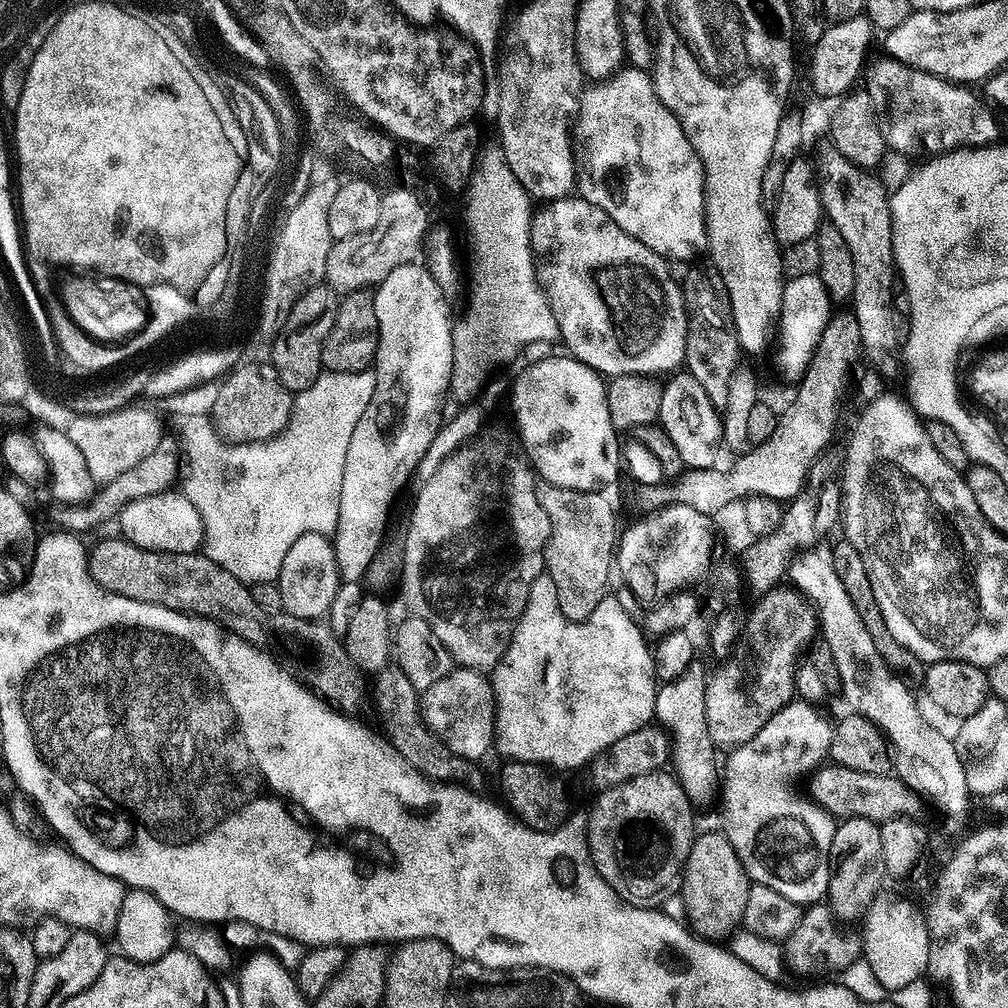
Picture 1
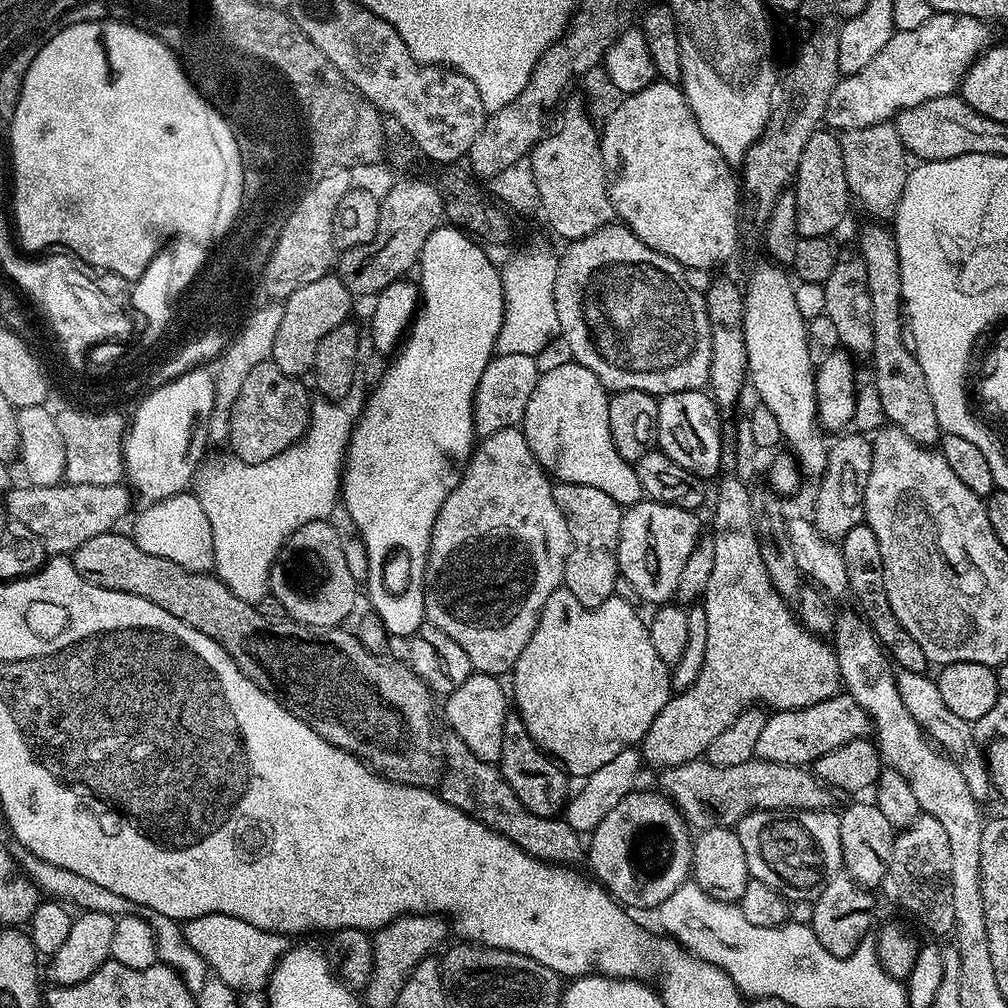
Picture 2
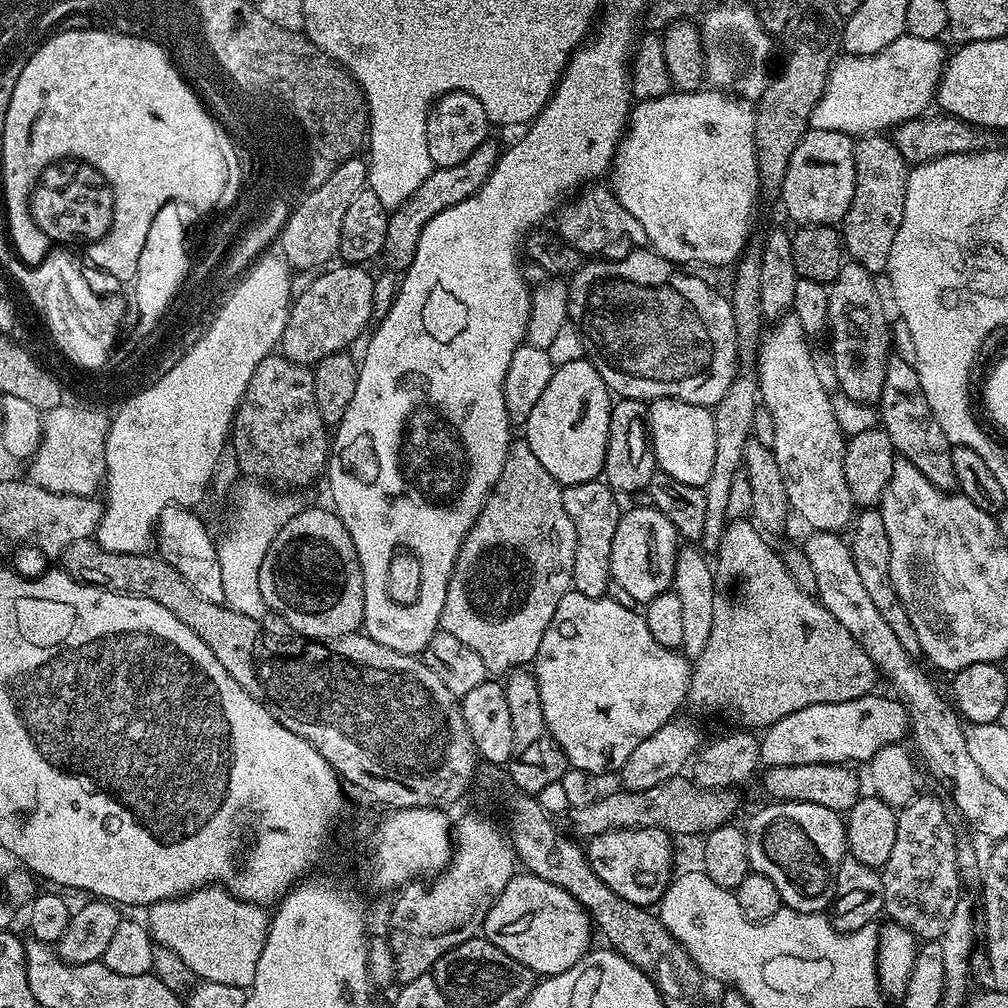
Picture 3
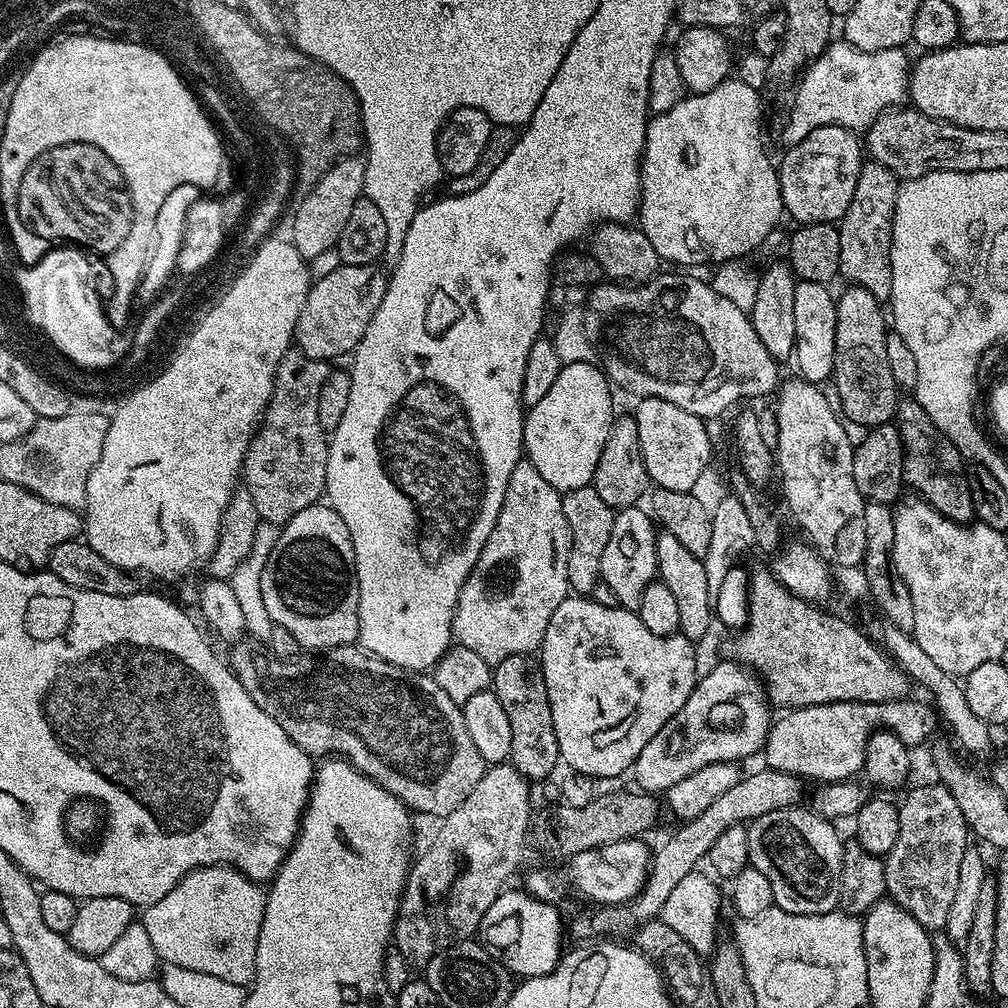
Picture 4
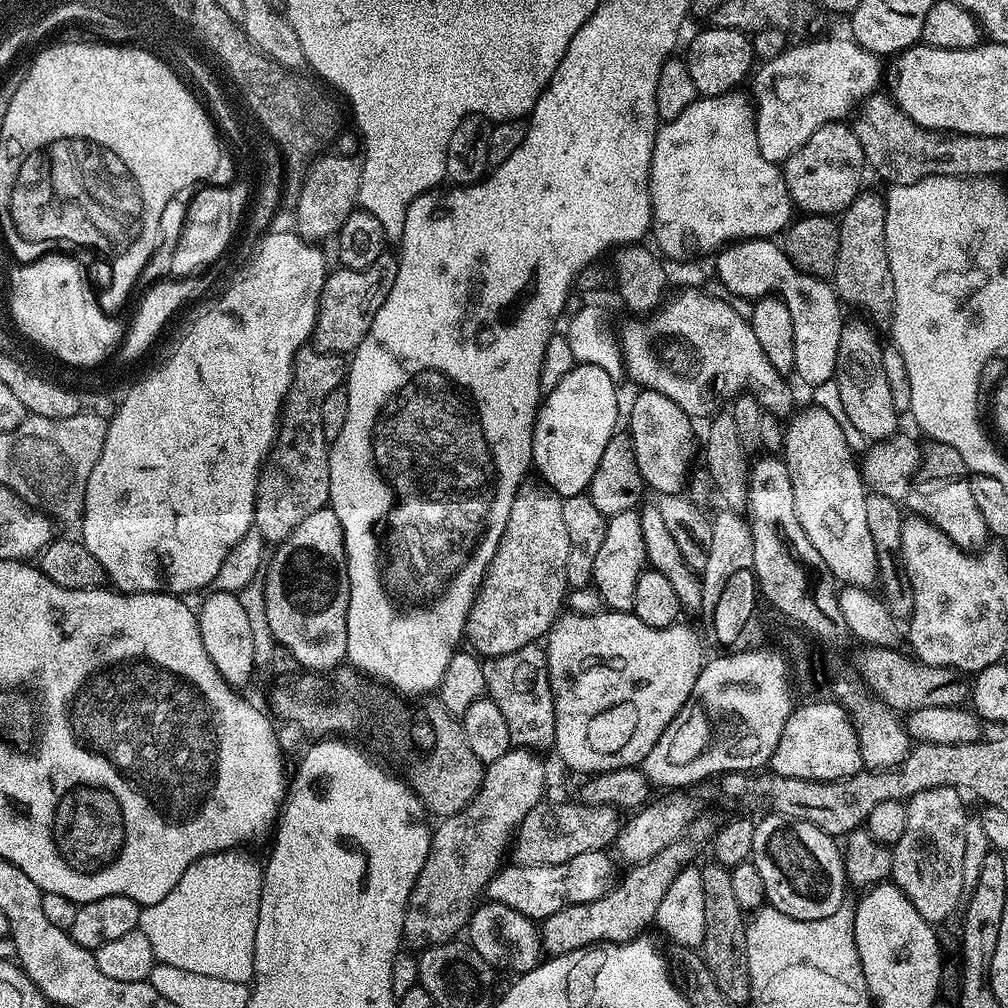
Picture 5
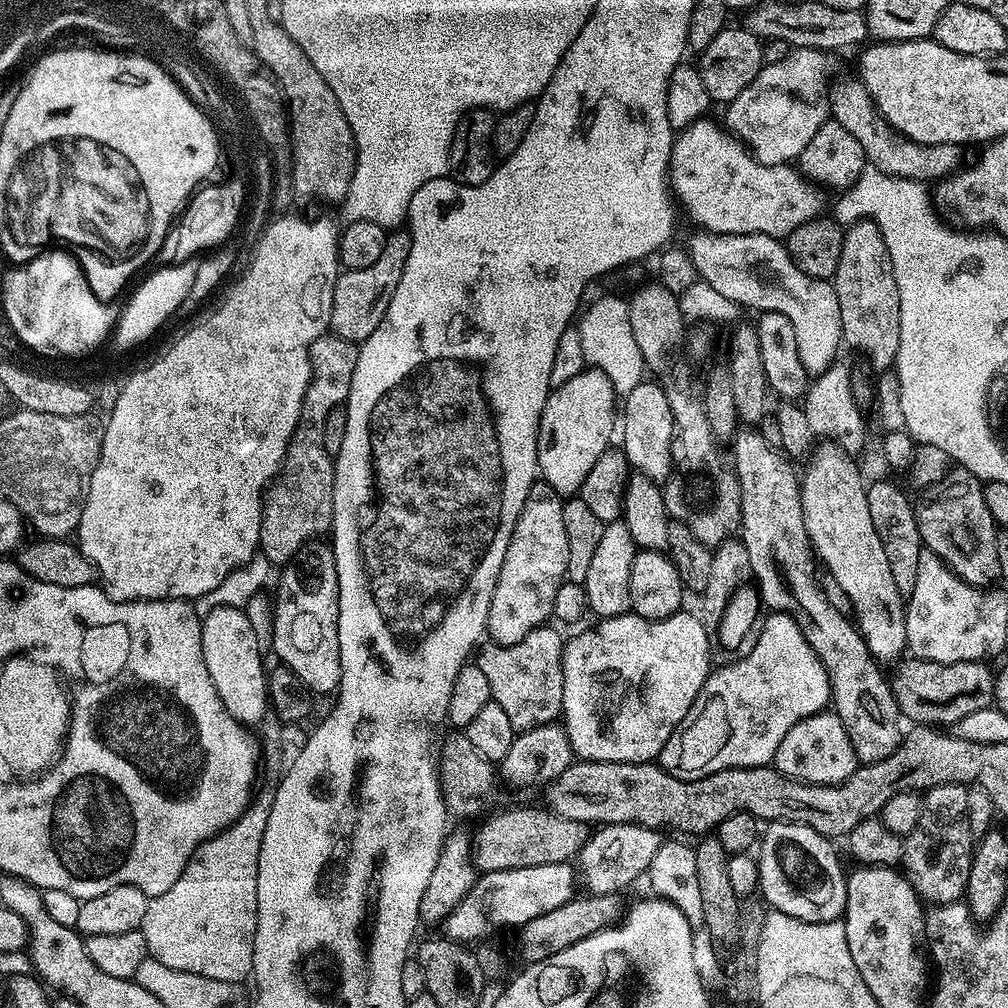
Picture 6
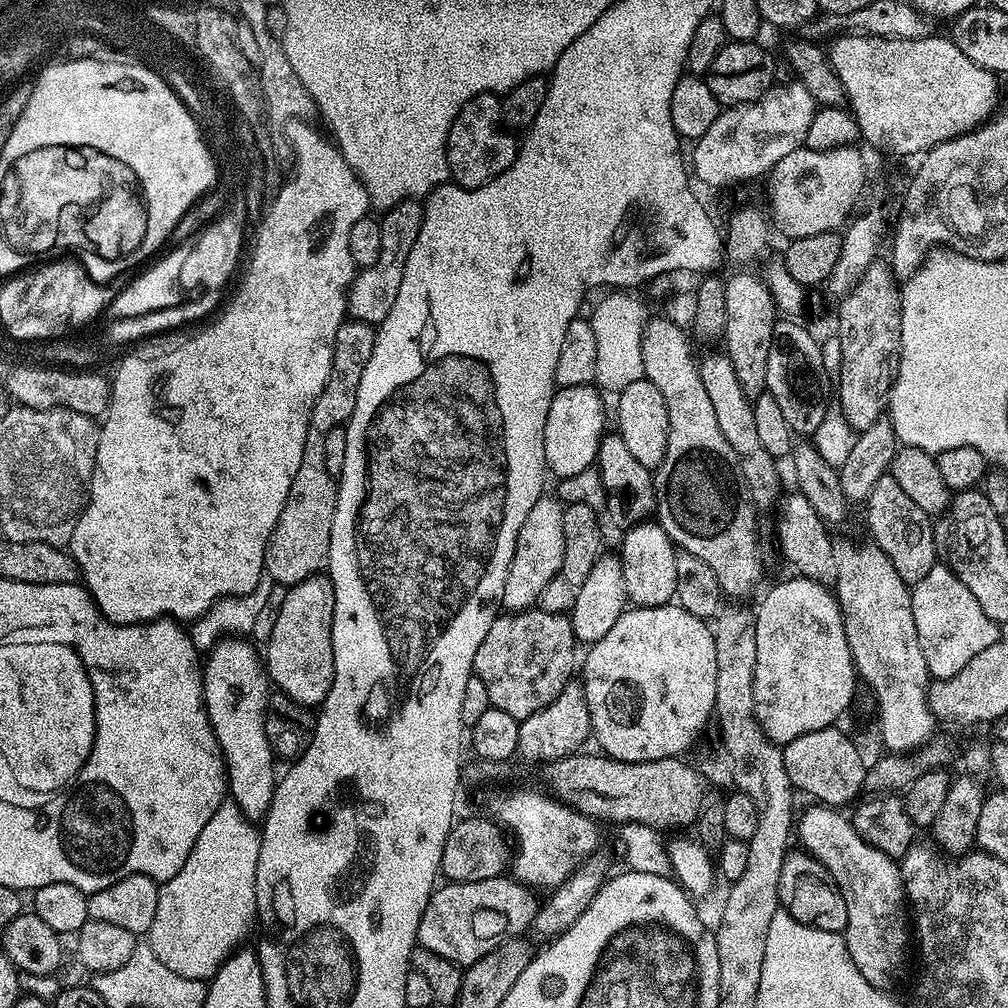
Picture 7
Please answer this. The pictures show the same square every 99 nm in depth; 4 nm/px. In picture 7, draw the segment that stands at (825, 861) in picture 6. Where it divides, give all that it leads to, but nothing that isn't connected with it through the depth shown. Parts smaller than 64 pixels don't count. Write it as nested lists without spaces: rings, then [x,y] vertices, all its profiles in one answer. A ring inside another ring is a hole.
[[[807,850],[789,851],[782,862],[782,874],[778,878],[778,894],[783,911],[791,914],[799,924],[811,924],[827,932],[843,933],[848,915],[846,902],[842,898],[828,867],[817,856]]]

